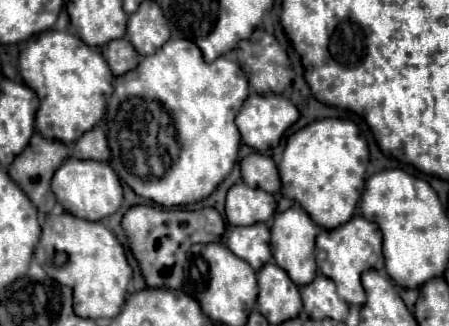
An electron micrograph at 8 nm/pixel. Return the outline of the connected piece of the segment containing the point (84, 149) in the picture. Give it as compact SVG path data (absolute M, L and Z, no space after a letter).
M93 127L89 133L79 137L73 145L73 157L107 161L109 147L107 147L107 139L105 139L105 131L101 127Z

